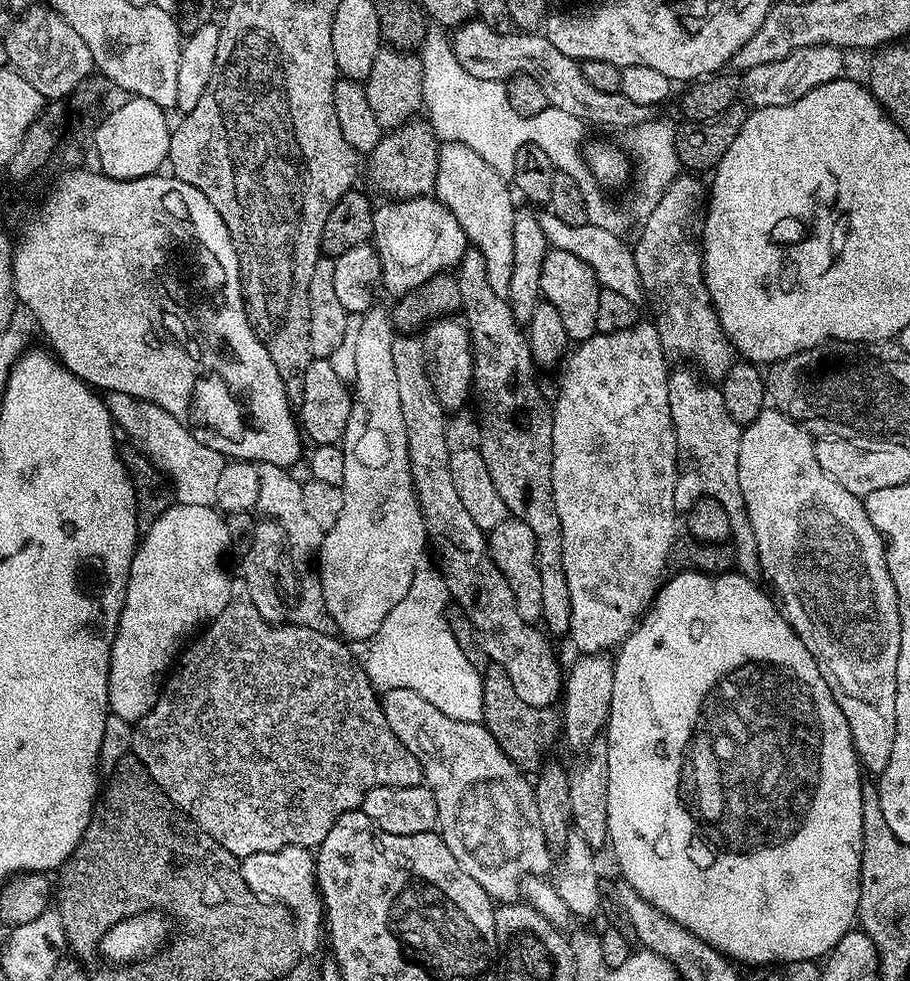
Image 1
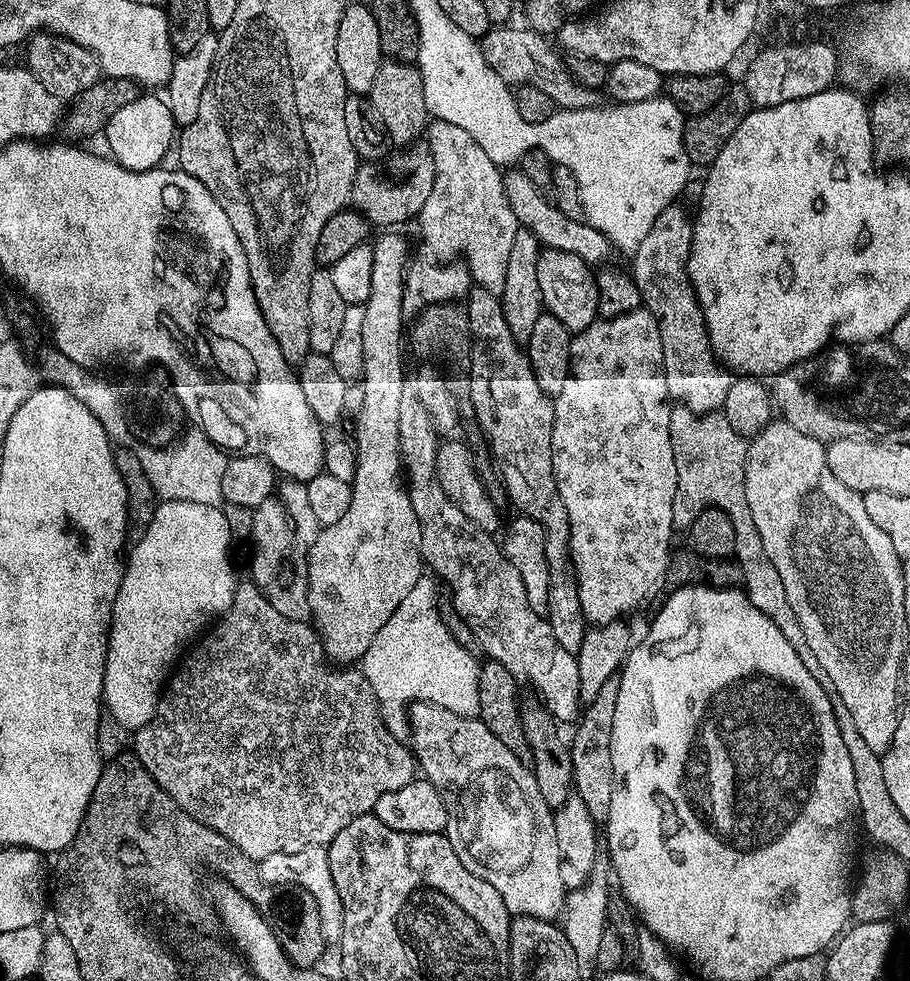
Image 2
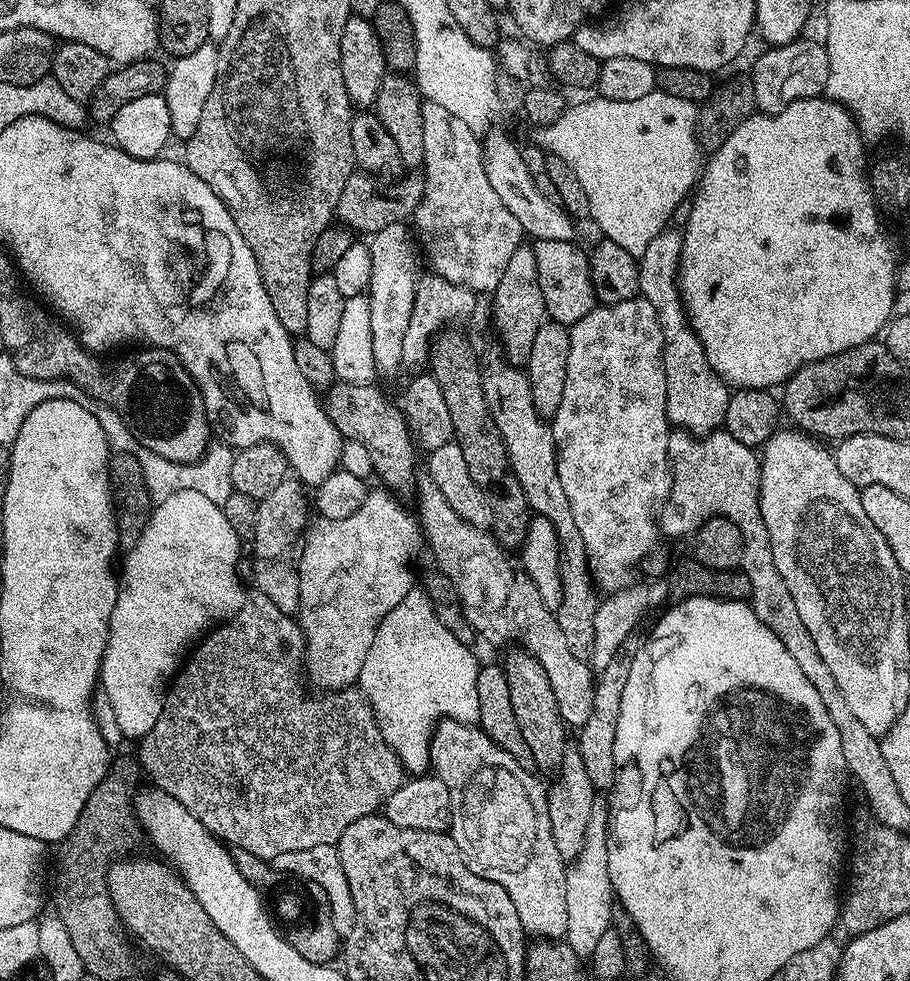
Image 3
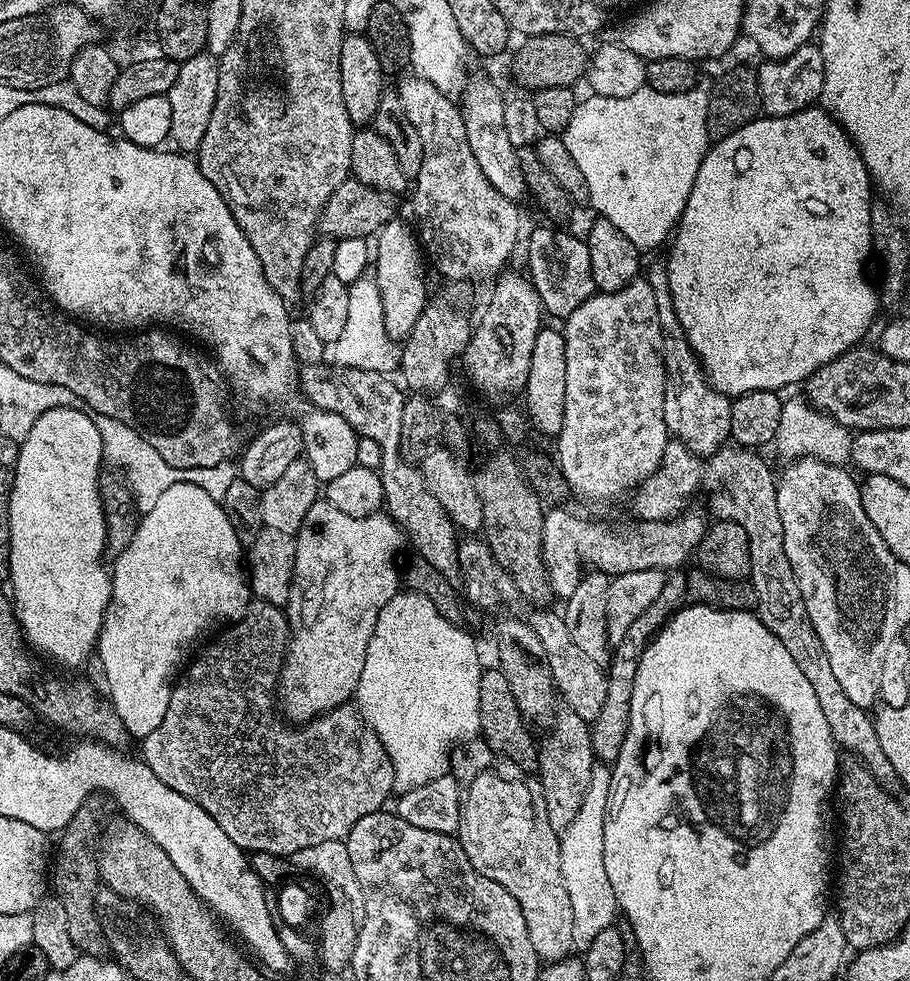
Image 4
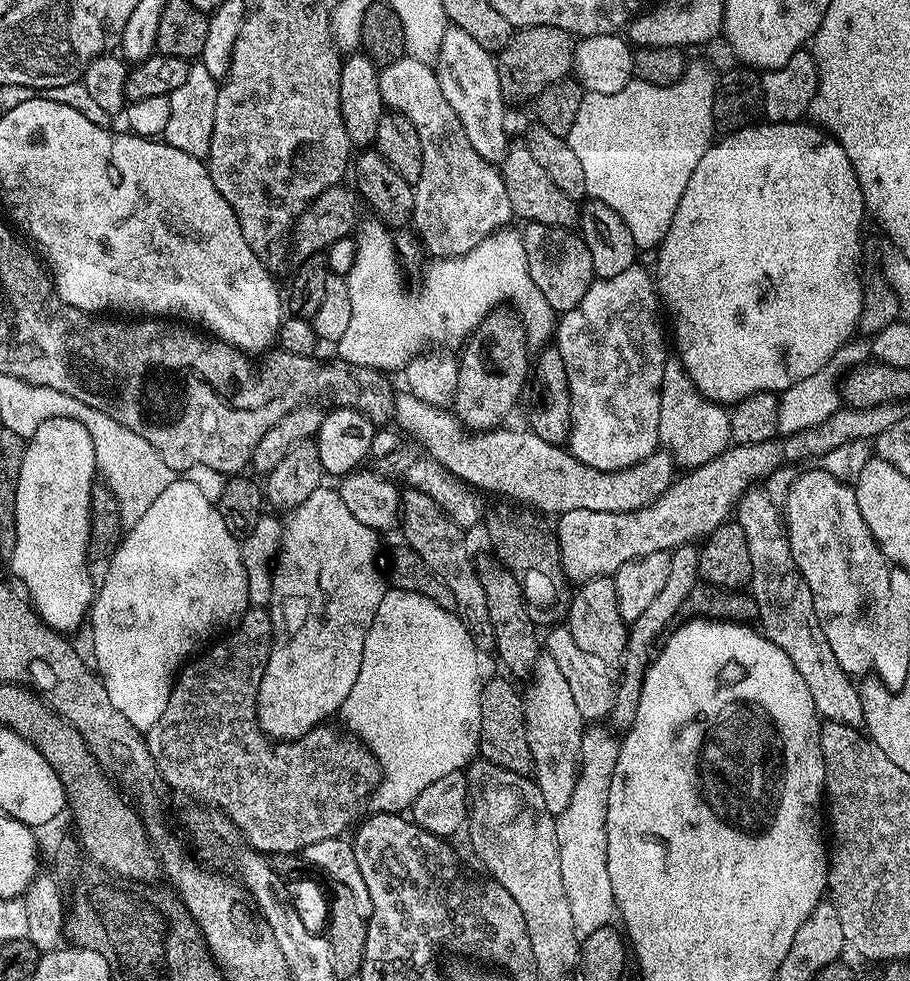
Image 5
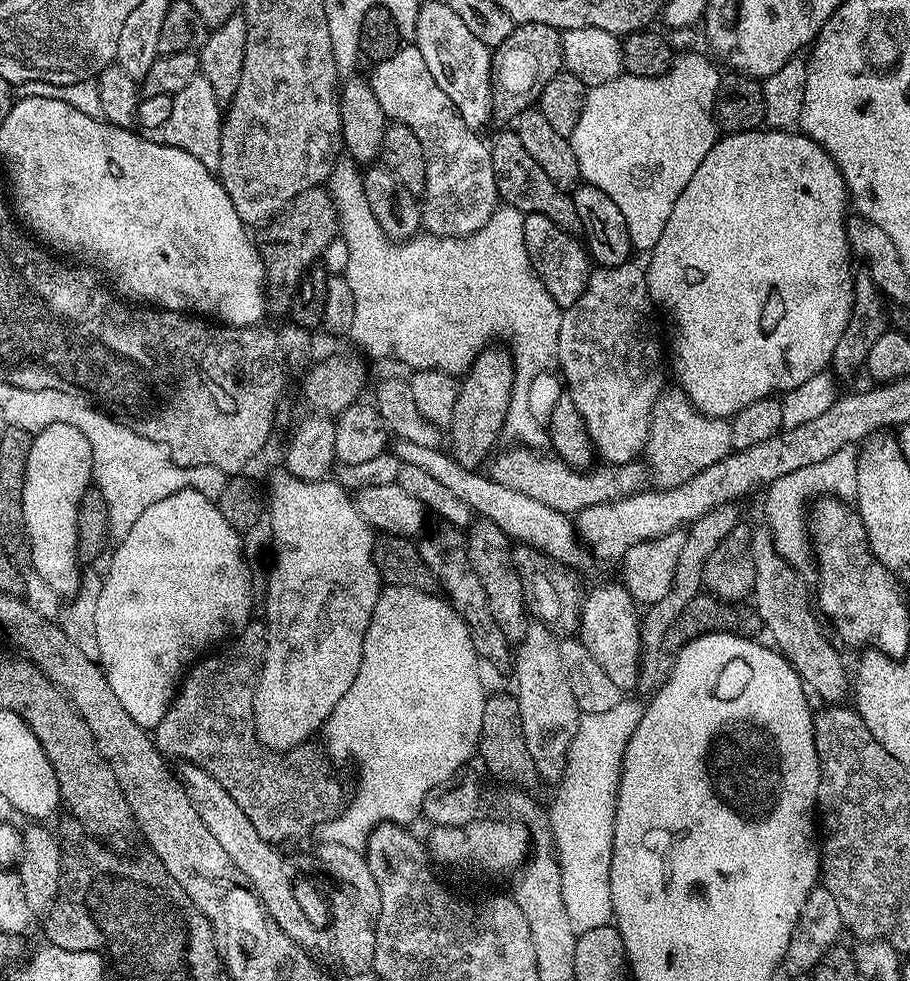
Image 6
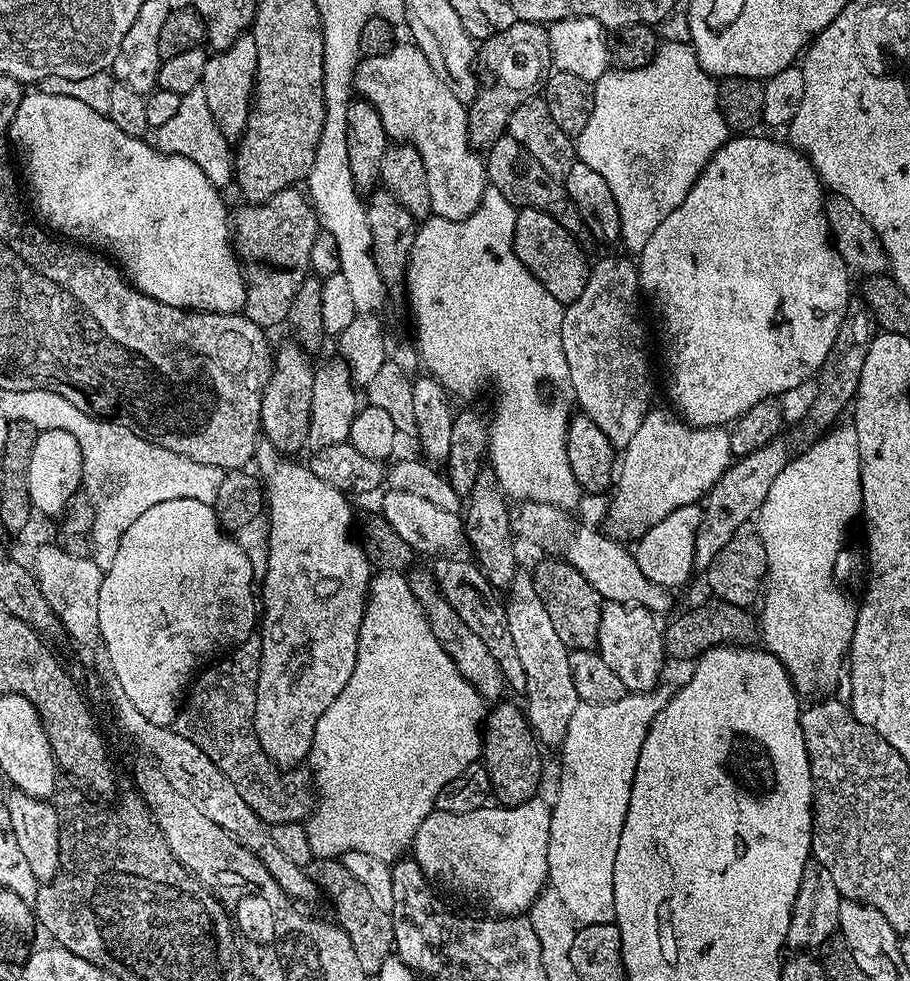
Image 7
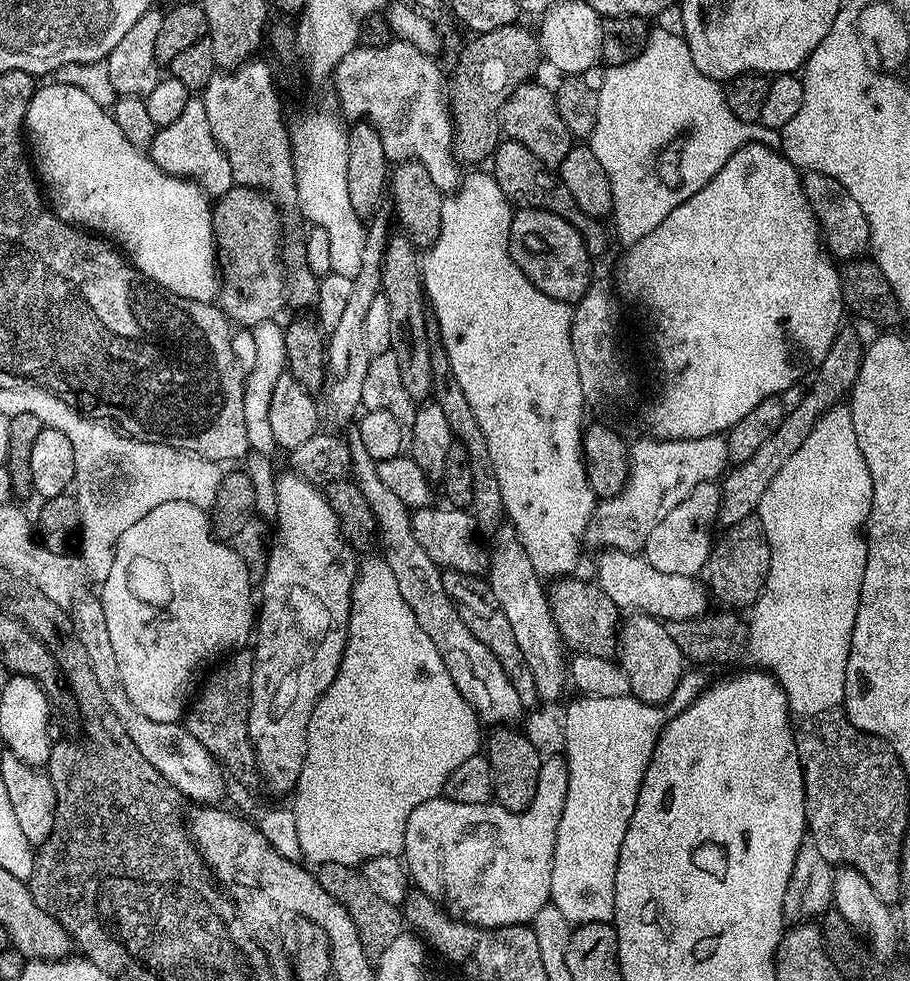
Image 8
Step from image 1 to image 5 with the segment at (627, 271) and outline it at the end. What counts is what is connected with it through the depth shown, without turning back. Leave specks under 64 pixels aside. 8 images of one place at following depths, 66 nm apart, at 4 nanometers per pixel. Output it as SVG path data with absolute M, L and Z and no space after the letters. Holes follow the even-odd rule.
M451 26L444 32L440 53L434 61L442 94L446 94L446 102L450 102L454 114L458 114L458 122L462 122L462 130L466 130L470 146L478 150L487 164L495 166L503 161L510 143L510 133L504 125L506 99L500 85L497 63L497 57L478 46L478 42L474 42L466 30Z

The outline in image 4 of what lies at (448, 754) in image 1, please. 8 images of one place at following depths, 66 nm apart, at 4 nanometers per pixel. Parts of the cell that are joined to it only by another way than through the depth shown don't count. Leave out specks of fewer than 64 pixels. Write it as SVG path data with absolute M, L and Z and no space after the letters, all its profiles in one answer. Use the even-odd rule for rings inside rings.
M480 738L461 743L451 753L450 775L454 777L460 787L460 831L458 839L462 850L466 850L466 858L470 862L472 869L478 874L498 882L498 886L502 886L506 890L510 890L510 894L514 894L514 902L518 902L518 906L522 906L522 918L526 918L526 930L530 934L530 942L533 944L534 950L541 961L564 960L568 956L573 955L575 948L572 947L577 947L578 944L574 934L574 910L570 910L570 894L566 894L566 882L562 882L560 838L554 830L554 826L550 826L550 817L546 814L546 798L544 797L544 791L539 779L533 773L514 766L514 762L510 762L510 758L502 758L494 750L490 750L490 746L485 744L483 739Z

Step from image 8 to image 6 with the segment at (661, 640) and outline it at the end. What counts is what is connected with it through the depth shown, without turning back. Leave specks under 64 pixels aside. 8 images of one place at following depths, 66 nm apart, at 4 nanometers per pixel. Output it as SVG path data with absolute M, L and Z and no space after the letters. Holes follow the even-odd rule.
M623 583L604 584L587 593L580 607L578 638L590 650L590 655L606 670L608 677L623 690L635 689L641 675L640 624L633 601Z

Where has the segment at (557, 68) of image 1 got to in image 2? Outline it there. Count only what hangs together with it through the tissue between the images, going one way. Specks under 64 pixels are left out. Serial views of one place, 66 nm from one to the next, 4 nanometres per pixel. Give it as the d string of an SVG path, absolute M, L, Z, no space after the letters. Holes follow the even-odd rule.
M496 26L481 37L481 52L487 60L487 64L496 74L510 86L521 84L532 85L543 90L549 95L553 105L559 109L588 109L601 105L601 93L580 85L571 74L567 63L556 54L557 49L546 42L547 37L532 29L521 26ZM556 51L556 52L555 52Z

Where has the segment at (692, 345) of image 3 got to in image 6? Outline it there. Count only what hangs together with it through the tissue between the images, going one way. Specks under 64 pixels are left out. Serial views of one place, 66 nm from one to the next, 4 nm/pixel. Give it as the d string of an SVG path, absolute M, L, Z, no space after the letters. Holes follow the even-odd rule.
M668 386L661 391L652 407L648 440L642 451L651 479L653 476L660 488L676 488L686 483L702 470L706 470L706 466L714 466L714 462L726 458L731 451L733 447L727 419L699 412L678 386Z

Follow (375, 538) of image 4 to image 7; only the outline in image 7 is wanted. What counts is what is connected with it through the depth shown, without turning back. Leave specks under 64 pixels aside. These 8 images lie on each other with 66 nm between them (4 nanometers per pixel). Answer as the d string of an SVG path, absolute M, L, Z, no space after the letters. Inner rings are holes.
M273 448L256 450L255 457L264 462L262 487L266 493L266 520L268 516L268 565L264 568L264 596L262 592L262 615L258 620L258 639L260 641L260 669L256 683L256 709L254 710L254 730L264 753L271 758L273 764L281 770L291 770L303 765L308 758L308 751L314 742L314 726L318 726L318 718L326 714L326 706L342 694L346 682L350 682L350 674L354 672L354 662L358 654L358 638L364 617L364 605L368 599L374 569L368 563L367 556L361 548L361 541L352 537L352 508L348 505L349 497L333 481L324 480L309 469L307 463L295 464L295 459L274 452Z

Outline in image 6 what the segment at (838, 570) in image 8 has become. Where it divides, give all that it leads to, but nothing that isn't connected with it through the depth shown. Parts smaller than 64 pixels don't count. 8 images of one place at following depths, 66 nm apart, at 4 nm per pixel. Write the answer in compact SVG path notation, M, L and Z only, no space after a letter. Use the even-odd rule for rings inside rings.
M845 446L834 450L828 458L822 458L794 474L786 474L778 478L768 489L768 501L764 504L764 512L768 515L766 527L772 533L772 541L793 566L800 566L804 559L810 556L810 536L806 531L806 504L804 500L811 501L817 494L827 494L829 497L845 502L855 501L858 490L858 474L856 473L856 458L858 452L855 447Z

